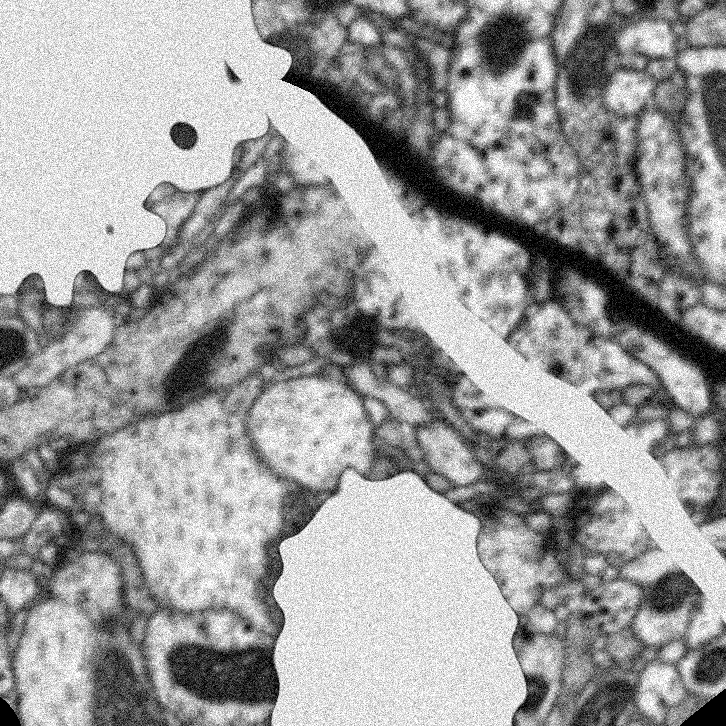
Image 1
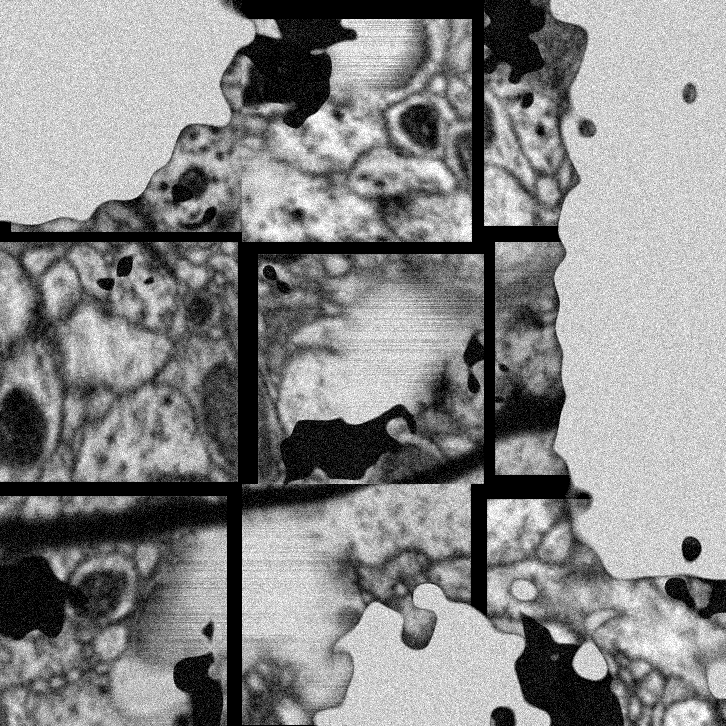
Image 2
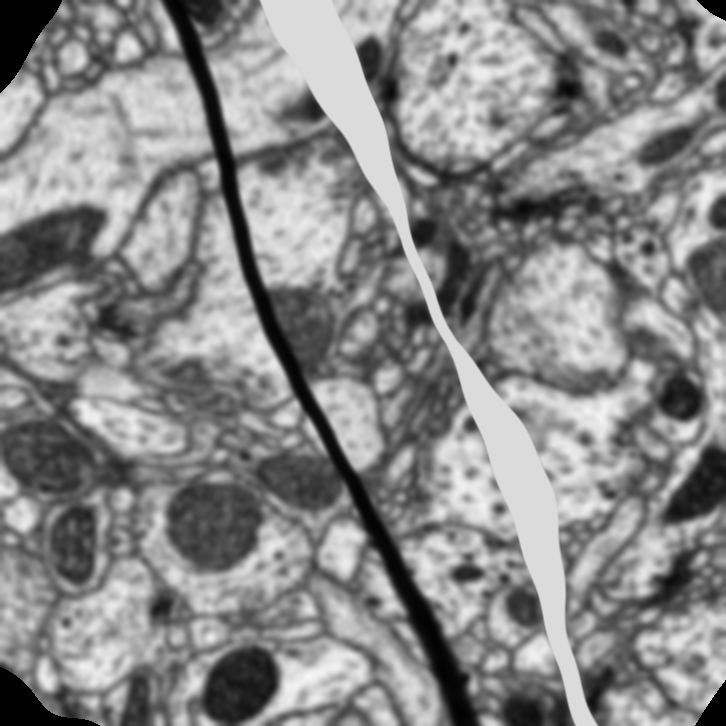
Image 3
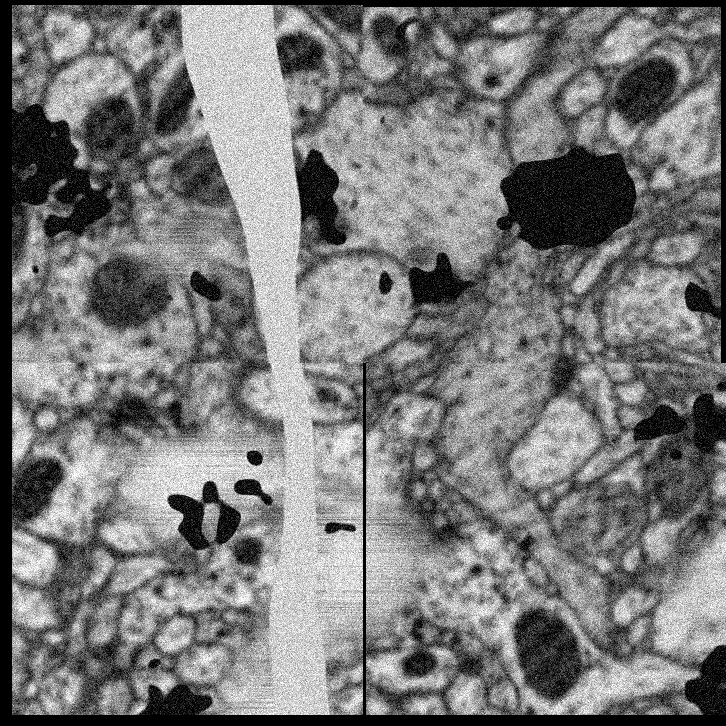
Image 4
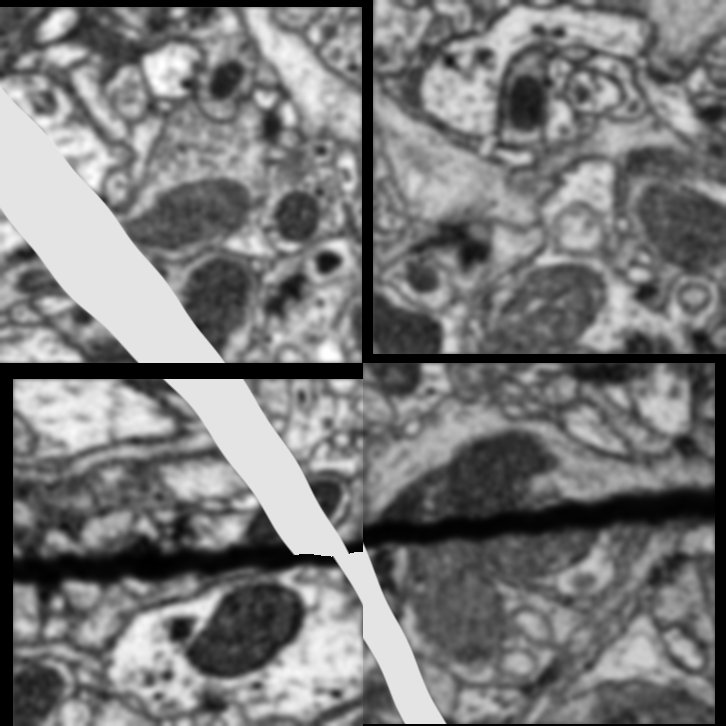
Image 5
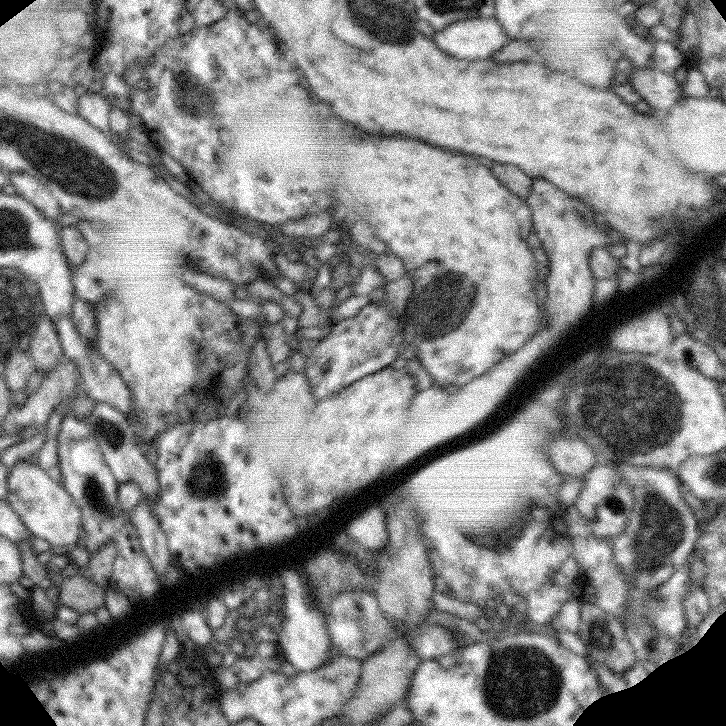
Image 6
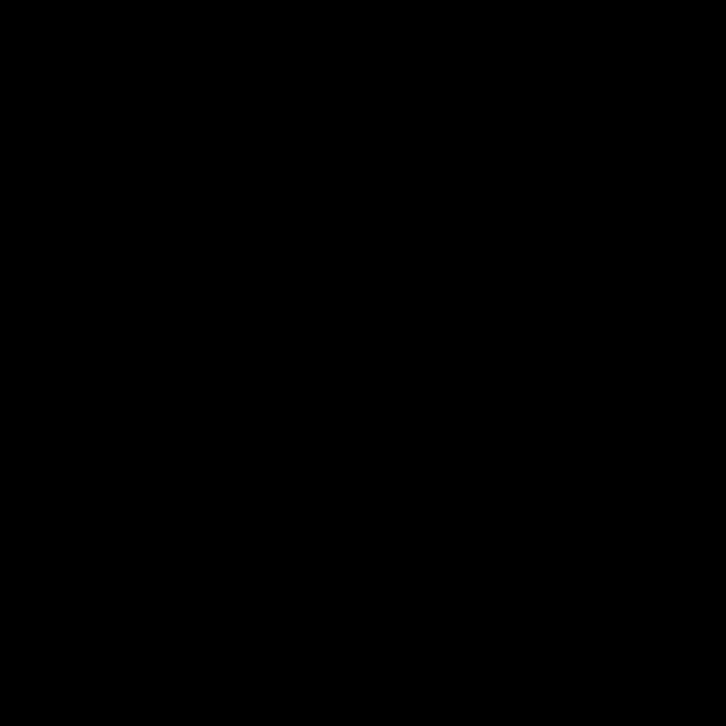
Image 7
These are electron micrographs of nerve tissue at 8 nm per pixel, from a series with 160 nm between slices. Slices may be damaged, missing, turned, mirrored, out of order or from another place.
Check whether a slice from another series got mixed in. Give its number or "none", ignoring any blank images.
5

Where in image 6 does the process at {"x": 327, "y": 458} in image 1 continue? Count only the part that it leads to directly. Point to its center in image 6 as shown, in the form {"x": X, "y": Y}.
{"x": 357, "y": 432}

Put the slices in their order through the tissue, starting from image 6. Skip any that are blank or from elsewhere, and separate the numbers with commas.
6, 3, 2, 4, 1

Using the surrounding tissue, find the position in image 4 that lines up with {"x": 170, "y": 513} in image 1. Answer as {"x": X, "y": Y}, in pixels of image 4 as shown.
{"x": 382, "y": 136}

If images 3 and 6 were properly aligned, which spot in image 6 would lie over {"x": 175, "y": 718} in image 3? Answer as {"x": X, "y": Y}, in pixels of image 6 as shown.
{"x": 574, "y": 695}

